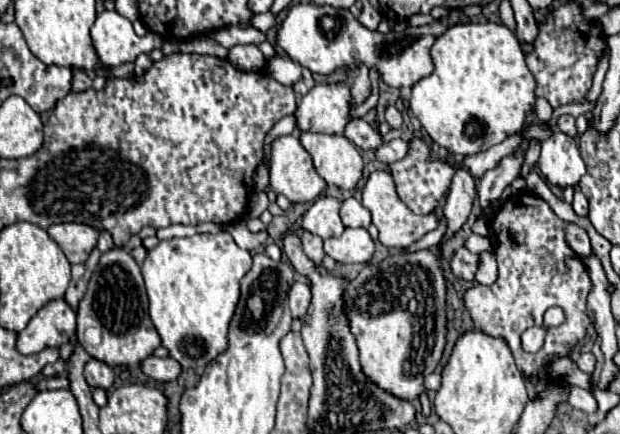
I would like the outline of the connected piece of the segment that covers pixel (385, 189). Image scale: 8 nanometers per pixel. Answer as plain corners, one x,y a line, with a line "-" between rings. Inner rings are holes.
371,172
369,180
365,182
363,188
363,206
371,212
371,222
379,228
379,242
387,248
407,248
413,242
421,240
427,232
435,230
439,226
439,220
435,214
427,214
427,216
419,216
413,214
397,196
395,192
395,184
389,172

